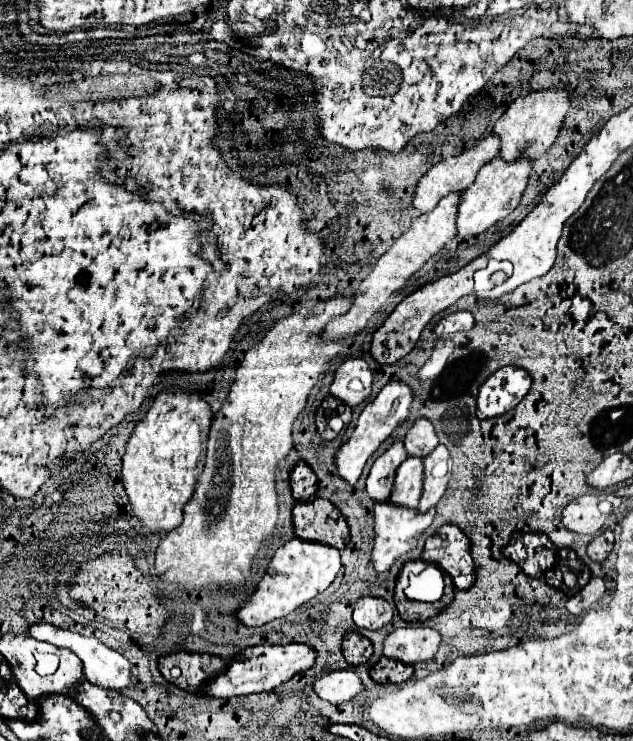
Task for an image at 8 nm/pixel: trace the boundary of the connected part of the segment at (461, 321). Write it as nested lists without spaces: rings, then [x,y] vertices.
[[[462,310],[462,312],[454,312],[454,314],[444,316],[444,318],[436,324],[434,332],[436,332],[436,334],[452,334],[452,332],[460,332],[460,330],[470,330],[472,326],[474,326],[472,314],[466,312],[466,310]]]

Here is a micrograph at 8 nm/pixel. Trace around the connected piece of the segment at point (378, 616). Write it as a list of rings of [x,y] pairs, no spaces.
[[[362,596],[356,602],[352,618],[354,618],[354,624],[358,628],[380,630],[380,628],[384,628],[392,620],[392,614],[394,614],[394,608],[384,598]]]

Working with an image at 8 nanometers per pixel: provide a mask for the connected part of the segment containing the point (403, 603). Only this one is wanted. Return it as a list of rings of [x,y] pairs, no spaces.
[[[402,570],[400,578],[396,580],[396,590],[394,590],[394,604],[396,604],[396,610],[400,614],[402,620],[406,622],[424,622],[432,616],[436,616],[438,612],[442,612],[446,608],[446,604],[450,602],[452,598],[452,592],[454,592],[454,584],[452,584],[452,578],[446,576],[446,590],[444,590],[444,596],[438,600],[438,602],[416,602],[416,600],[408,600],[404,596],[404,586],[406,586],[406,570]]]

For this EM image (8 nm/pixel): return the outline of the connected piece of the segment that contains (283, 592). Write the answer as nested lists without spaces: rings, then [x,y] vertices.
[[[294,538],[274,552],[254,594],[234,610],[234,616],[238,622],[242,622],[248,628],[262,626],[276,618],[284,618],[286,614],[296,610],[300,604],[312,600],[316,594],[324,592],[336,578],[338,570],[340,570],[338,548]]]

